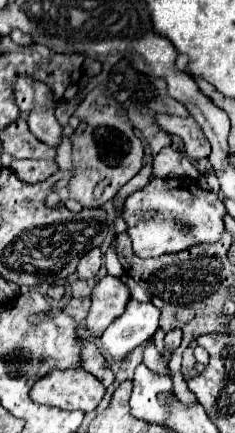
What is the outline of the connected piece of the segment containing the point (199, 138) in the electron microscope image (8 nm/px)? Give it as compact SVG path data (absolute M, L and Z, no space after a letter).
M158 114L156 116L156 124L168 132L168 134L176 134L184 140L186 144L186 154L194 160L200 158L208 158L210 156L210 142L204 136L202 128L196 124L196 120L192 116L188 118L178 118L178 116L166 116L166 114Z

